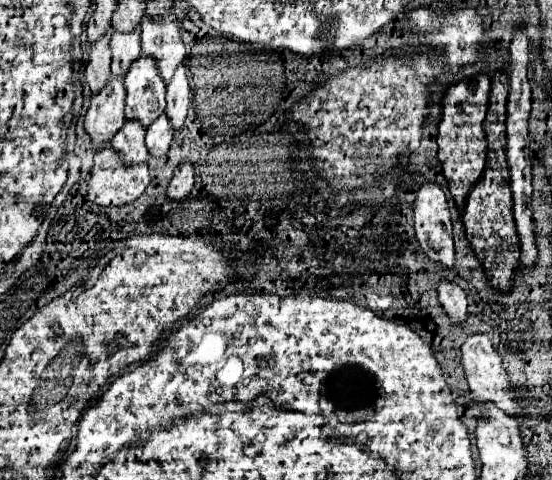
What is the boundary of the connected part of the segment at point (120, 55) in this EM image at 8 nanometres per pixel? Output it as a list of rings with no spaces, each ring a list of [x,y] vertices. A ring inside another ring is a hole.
[[[133,31],[131,35],[123,35],[123,33],[113,33],[111,37],[111,53],[113,53],[113,63],[111,63],[111,73],[113,77],[125,77],[129,67],[133,65],[133,61],[137,61],[141,57],[141,49],[139,49],[139,41],[141,41],[141,31]]]

